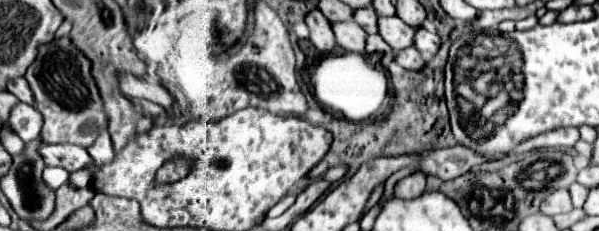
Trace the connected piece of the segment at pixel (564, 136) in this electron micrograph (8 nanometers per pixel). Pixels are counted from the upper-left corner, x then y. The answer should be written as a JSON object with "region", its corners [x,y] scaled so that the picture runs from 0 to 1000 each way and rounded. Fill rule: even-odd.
{"region":[[[938,550],[938,558],[925,558],[925,567],[912,567],[905,584],[895,584],[895,593],[881,593],[875,602],[871,619],[861,628],[861,645],[855,654],[858,671],[871,671],[871,662],[881,662],[881,654],[891,654],[891,645],[902,645],[902,636],[958,636],[958,619],[968,602],[968,576],[962,550]]]}

